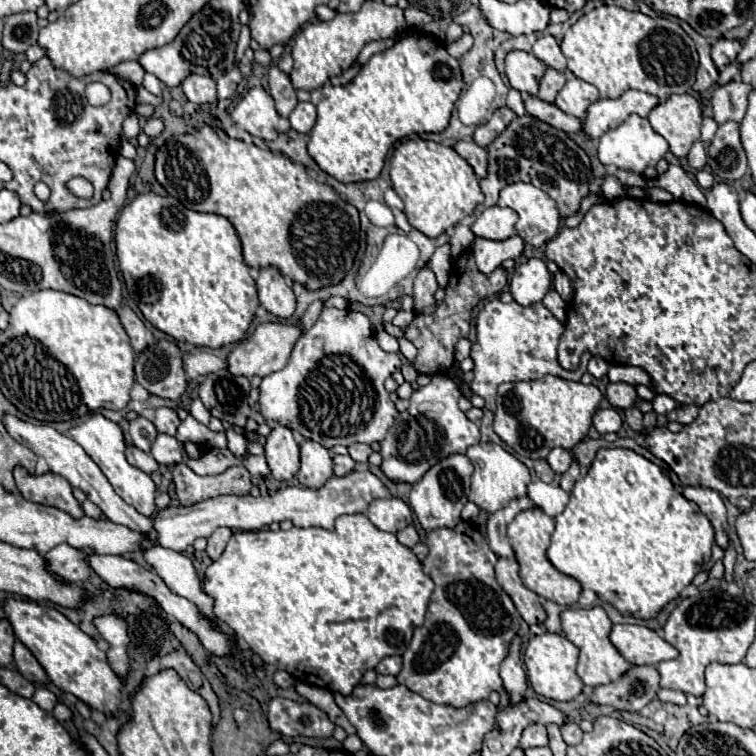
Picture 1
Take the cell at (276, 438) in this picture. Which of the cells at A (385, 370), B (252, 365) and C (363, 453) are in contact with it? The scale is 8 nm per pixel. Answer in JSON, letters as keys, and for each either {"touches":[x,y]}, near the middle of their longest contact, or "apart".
{"A":{"touches":[285,426]},"B":"apart","C":"apart"}

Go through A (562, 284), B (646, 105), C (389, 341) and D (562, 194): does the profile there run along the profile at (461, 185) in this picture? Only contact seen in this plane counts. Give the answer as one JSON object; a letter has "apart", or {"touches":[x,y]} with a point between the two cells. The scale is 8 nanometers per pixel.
{"A":"apart","B":"apart","C":"apart","D":{"touches":[481,190]}}

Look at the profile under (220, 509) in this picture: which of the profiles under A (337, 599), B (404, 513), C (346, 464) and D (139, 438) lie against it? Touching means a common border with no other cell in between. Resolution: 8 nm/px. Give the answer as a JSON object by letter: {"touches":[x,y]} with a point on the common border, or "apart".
{"A":{"touches":[325,527]},"B":{"touches":[375,499]},"C":{"touches":[344,475]},"D":"apart"}

